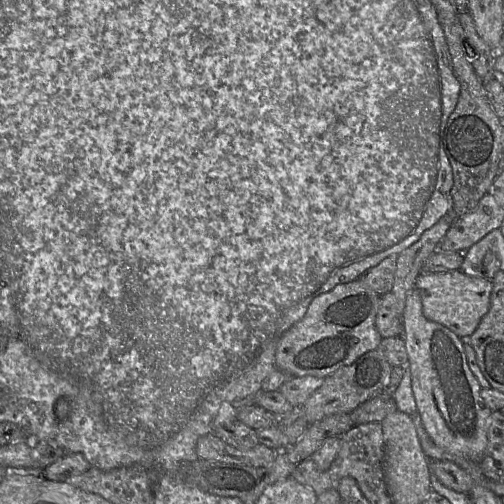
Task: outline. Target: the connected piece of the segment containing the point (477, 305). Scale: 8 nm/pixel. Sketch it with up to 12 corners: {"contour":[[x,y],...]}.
{"contour":[[461,270],[420,273],[424,316],[469,342],[492,281]]}

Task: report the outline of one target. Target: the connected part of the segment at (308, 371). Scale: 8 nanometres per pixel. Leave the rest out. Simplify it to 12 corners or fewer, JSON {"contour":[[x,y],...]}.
{"contour":[[360,280],[315,298],[276,366],[325,378],[376,350],[381,296]]}

